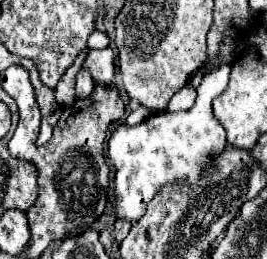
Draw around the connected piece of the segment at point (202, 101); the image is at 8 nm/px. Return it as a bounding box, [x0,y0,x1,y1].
[107,64,229,222]

